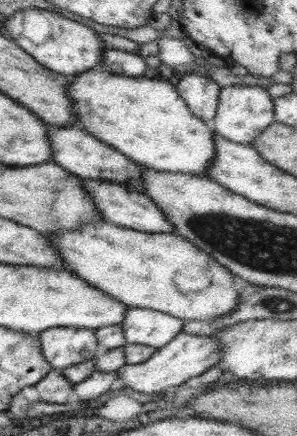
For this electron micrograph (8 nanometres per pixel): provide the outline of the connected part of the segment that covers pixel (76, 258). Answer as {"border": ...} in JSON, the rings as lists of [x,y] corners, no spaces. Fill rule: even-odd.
{"border":[[[95,220],[79,226],[77,230],[49,232],[47,237],[57,247],[69,272],[128,307],[166,312],[181,320],[217,320],[237,308],[239,292],[235,289],[235,275],[179,234],[141,232],[105,220]]]}

